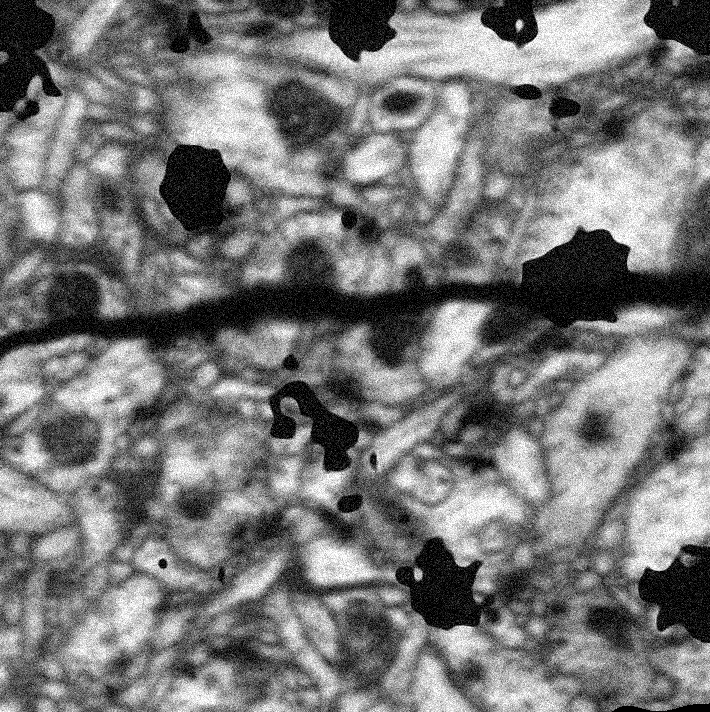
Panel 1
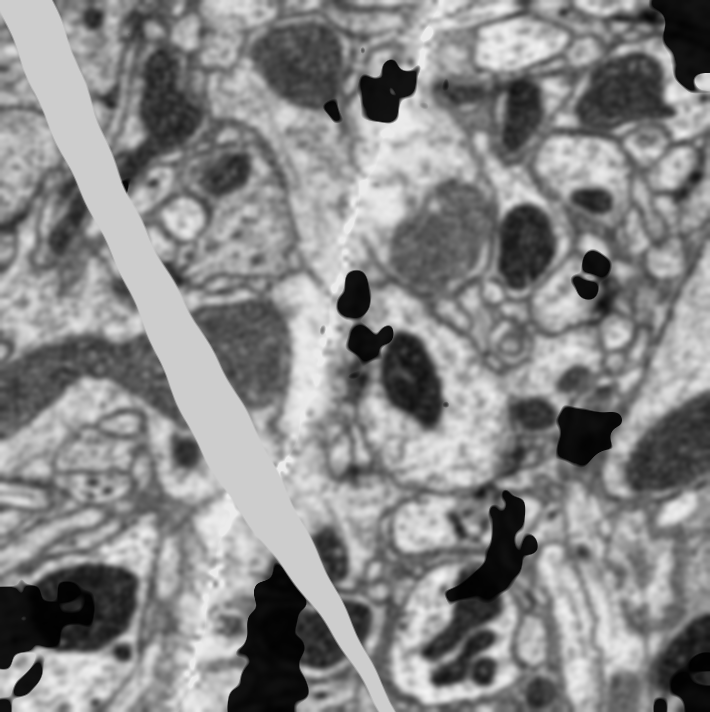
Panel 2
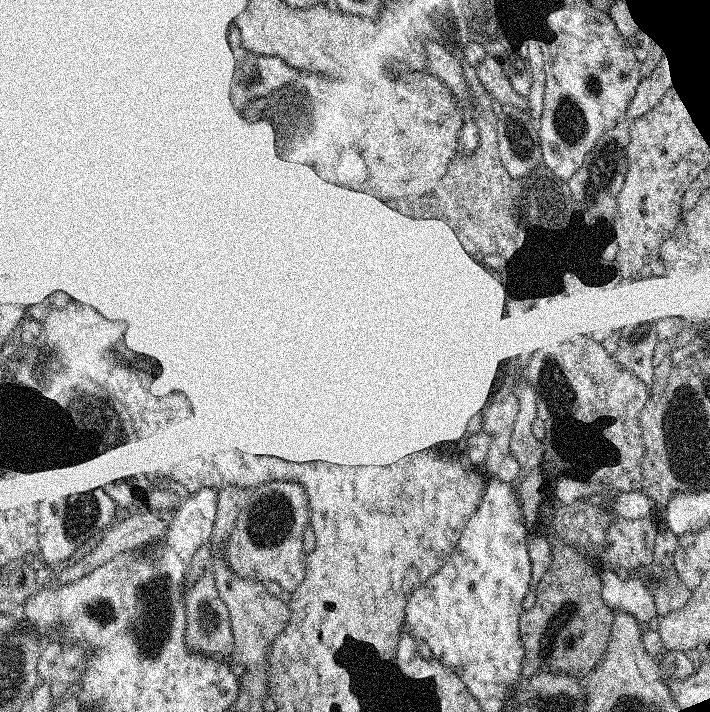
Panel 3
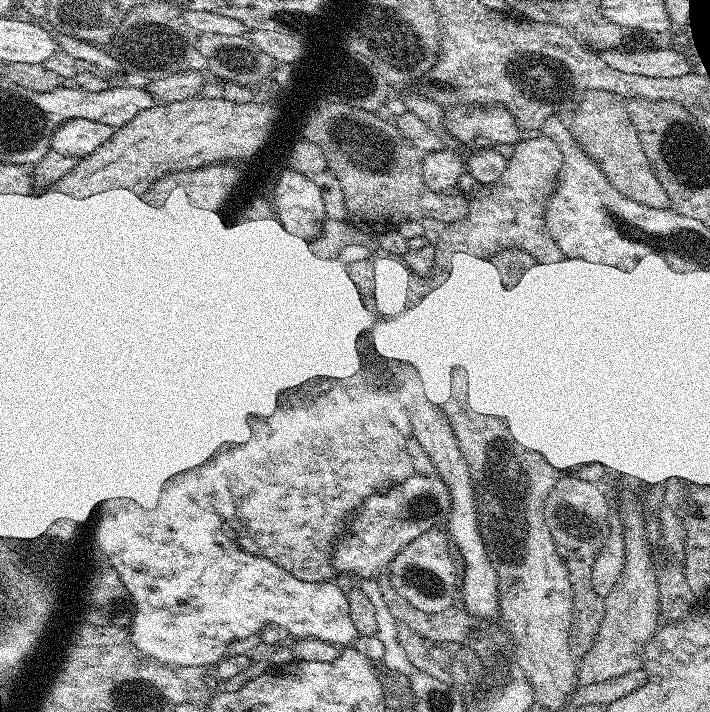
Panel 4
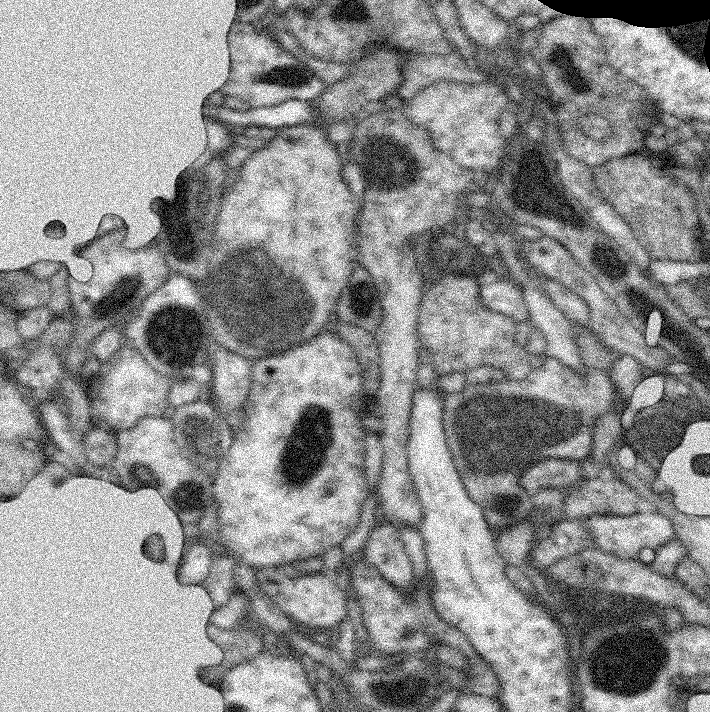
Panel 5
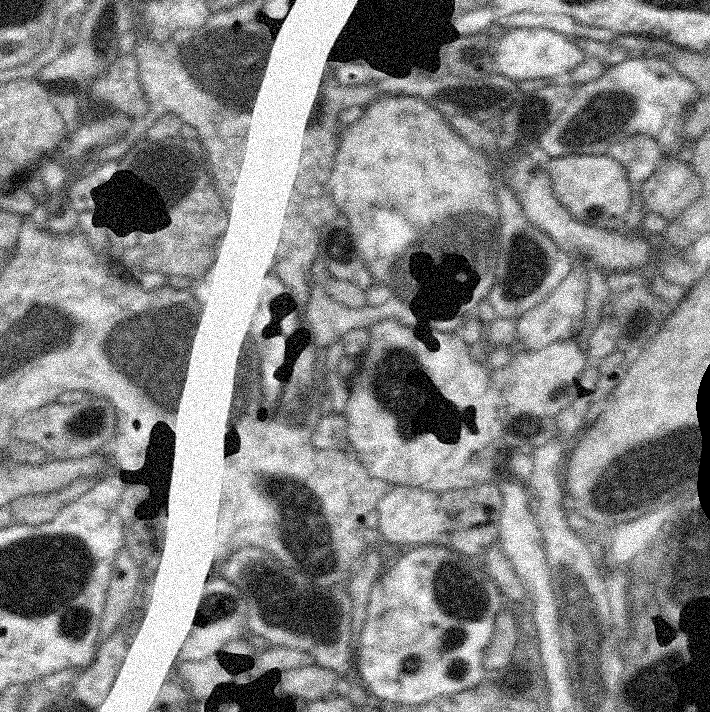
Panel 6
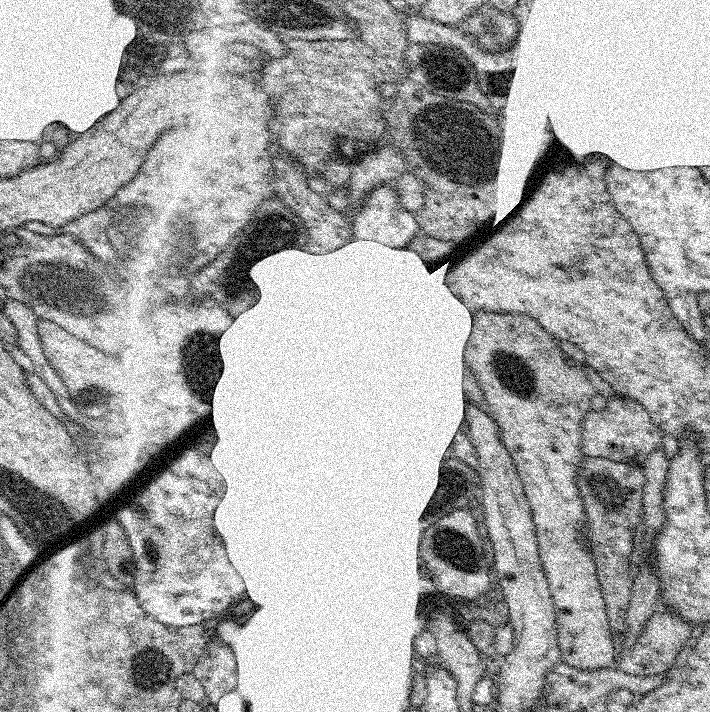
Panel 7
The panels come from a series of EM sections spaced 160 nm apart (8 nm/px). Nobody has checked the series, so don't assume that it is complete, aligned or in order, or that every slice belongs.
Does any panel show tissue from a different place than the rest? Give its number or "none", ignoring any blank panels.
1

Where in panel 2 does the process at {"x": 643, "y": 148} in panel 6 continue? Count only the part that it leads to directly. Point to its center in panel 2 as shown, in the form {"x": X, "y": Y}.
{"x": 647, "y": 144}

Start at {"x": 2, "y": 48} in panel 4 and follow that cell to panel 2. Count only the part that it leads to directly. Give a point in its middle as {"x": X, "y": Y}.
{"x": 513, "y": 44}

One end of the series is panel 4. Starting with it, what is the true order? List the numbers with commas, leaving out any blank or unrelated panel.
4, 7, 3, 6, 2, 5

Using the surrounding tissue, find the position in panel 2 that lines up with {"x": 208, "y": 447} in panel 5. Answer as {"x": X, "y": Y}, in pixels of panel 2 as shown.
{"x": 487, "y": 364}

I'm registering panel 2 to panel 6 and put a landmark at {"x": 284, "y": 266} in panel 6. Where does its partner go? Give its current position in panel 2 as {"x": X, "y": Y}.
{"x": 324, "y": 238}

